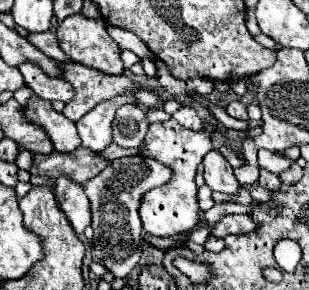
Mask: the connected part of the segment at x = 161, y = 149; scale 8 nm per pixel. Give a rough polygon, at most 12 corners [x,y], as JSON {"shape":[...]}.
{"shape":[[216,117],[202,131],[152,123],[140,157],[172,169],[144,193],[146,233],[174,237],[200,217],[196,169],[212,149]]}

